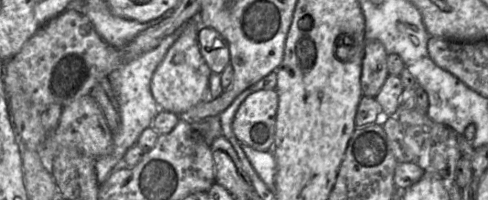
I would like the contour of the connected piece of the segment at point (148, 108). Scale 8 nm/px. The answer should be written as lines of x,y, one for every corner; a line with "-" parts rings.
183,27
177,29
174,33
165,37
156,48
112,71
107,76
117,99
120,126
112,136
113,145
110,153
95,160
99,184
103,183
115,169
123,165
123,157
126,151
137,143
140,134
146,128
152,127
152,122
159,112
159,107
151,92
151,79
170,47
179,38
182,29

